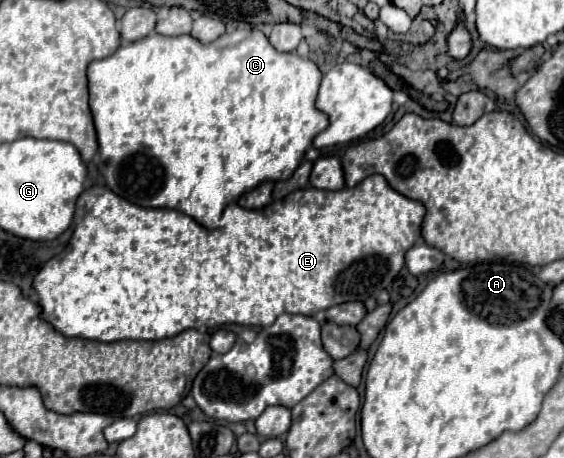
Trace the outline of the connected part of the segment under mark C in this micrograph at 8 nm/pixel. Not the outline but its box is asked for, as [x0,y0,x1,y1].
[87,29,329,229]

